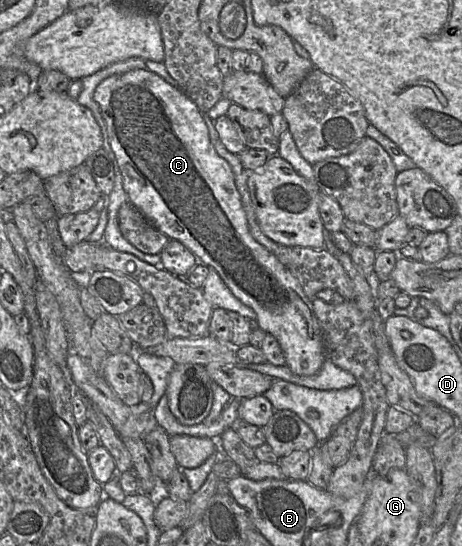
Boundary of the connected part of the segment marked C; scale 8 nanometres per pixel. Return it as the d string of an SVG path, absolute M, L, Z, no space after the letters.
M146 68L131 70L124 74L113 75L104 79L97 86L93 98L98 104L101 115L105 121L110 144L116 156L116 164L118 164L121 169L128 202L137 208L169 239L177 240L187 247L198 258L198 263L213 268L220 275L233 295L243 304L255 311L257 316L256 321L259 328L267 334L273 335L278 340L286 359L286 366L288 366L293 373L302 376L310 376L319 372L326 357L322 345L321 327L313 310L312 299L309 299L305 295L297 278L292 275L279 259L252 237L231 166L225 159L218 155L212 145L207 124L203 118L203 113L199 110L197 105L179 87L171 86L163 78Z

